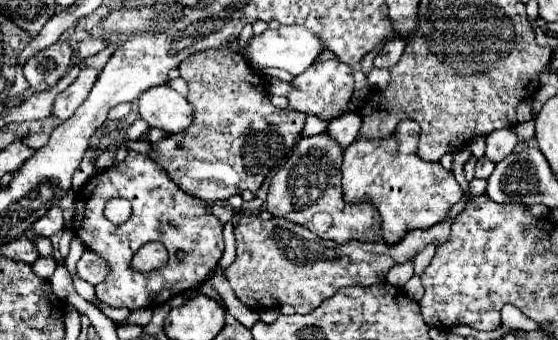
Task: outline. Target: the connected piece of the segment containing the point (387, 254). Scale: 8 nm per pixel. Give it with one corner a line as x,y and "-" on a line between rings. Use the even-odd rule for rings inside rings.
241,216
239,224
235,226
235,240
237,240
237,258
235,262
225,270
227,280
231,282
231,288
235,296
251,310
257,308
281,308
283,304
291,304
299,314
309,314
315,310
325,298
333,296
339,288
343,286
373,286
375,282
385,280
385,274
399,264
413,262
415,256
427,248
429,244
441,246
449,238
449,230
455,218
447,216
443,222
437,222
435,226
427,230
413,230
409,232
399,244
385,244
385,242
329,242
323,238
317,238
311,230
305,226
299,226
295,222
289,222
287,218
269,218
269,220
259,220
253,216

